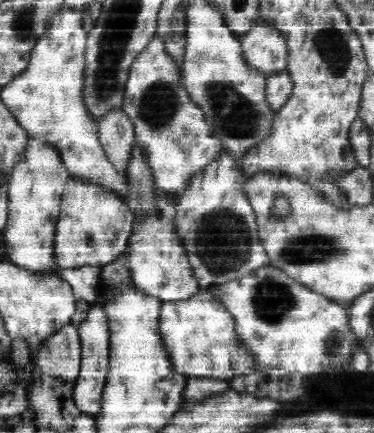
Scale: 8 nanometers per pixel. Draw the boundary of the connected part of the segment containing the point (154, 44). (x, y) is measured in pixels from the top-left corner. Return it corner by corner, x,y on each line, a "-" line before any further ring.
154,35
154,38
149,40
146,48
142,52
138,52
138,56
130,64
121,106
134,123
135,142
145,148
148,153
155,183
158,188
169,194
168,202
174,203
176,194
186,188
194,174
200,173
211,162
220,158
220,154
218,154
220,140
216,137
210,123
206,122
202,109
193,103
187,90
183,87
180,72
166,54
164,43
158,35

